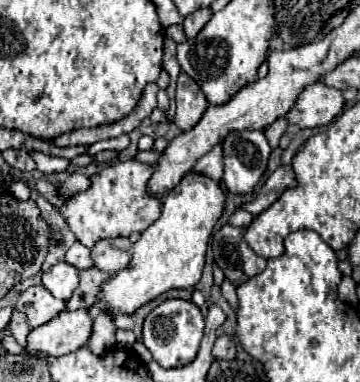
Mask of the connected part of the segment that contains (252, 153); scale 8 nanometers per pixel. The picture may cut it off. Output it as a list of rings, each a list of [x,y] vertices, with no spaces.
[[[229,132],[223,142],[223,184],[229,192],[249,194],[267,168],[271,154],[263,132]]]

